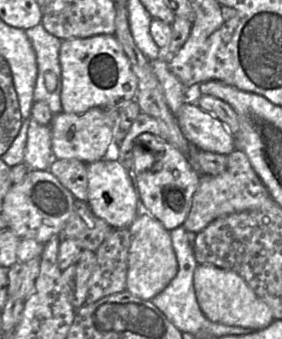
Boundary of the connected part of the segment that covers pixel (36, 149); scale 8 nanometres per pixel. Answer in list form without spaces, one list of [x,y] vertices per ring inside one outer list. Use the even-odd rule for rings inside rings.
[[[30,118],[23,163],[29,170],[48,170],[54,159],[50,126]]]

